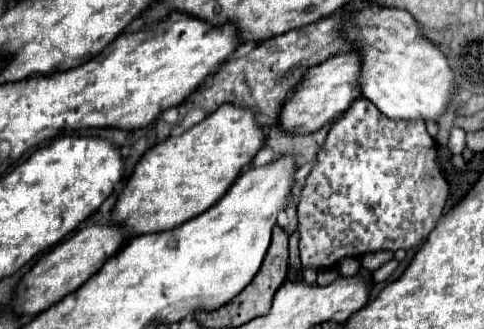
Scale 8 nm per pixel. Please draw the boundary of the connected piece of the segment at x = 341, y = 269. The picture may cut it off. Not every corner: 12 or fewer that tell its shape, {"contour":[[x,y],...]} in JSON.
{"contour":[[346,257],[336,269],[342,277],[354,277],[360,271],[356,257]]}

